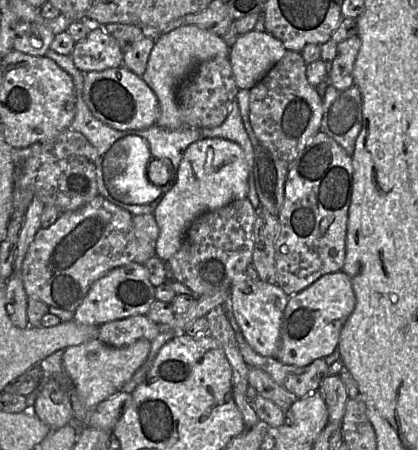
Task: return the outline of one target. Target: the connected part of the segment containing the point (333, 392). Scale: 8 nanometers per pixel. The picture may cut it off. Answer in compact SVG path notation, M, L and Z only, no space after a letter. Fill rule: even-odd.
M331 372L325 376L319 391L328 407L329 422L341 426L349 396L340 373Z

